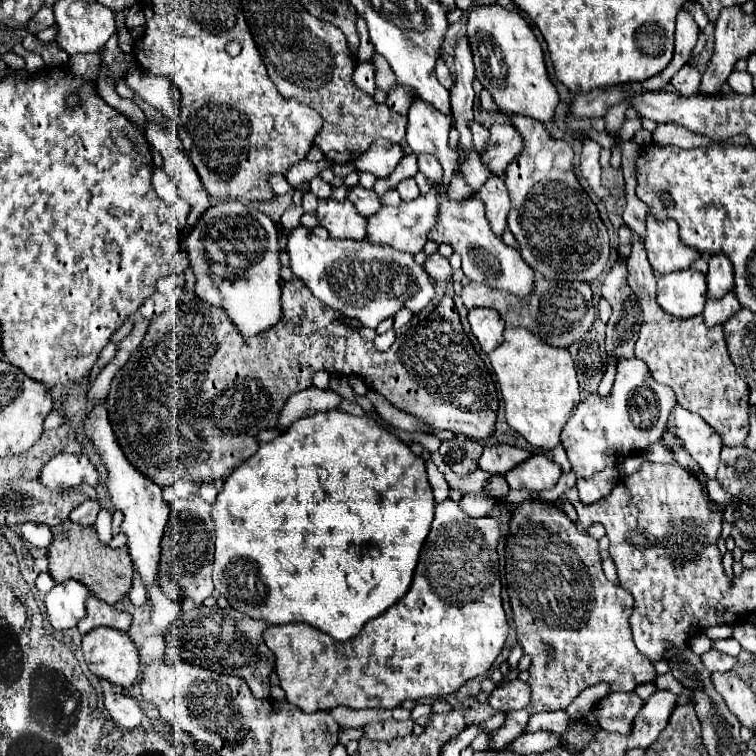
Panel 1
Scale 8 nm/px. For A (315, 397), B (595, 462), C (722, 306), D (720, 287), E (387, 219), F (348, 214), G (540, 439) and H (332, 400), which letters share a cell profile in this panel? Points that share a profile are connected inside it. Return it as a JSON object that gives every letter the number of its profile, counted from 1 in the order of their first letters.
{"A":1,"B":2,"C":3,"D":4,"E":5,"F":6,"G":7,"H":1}

